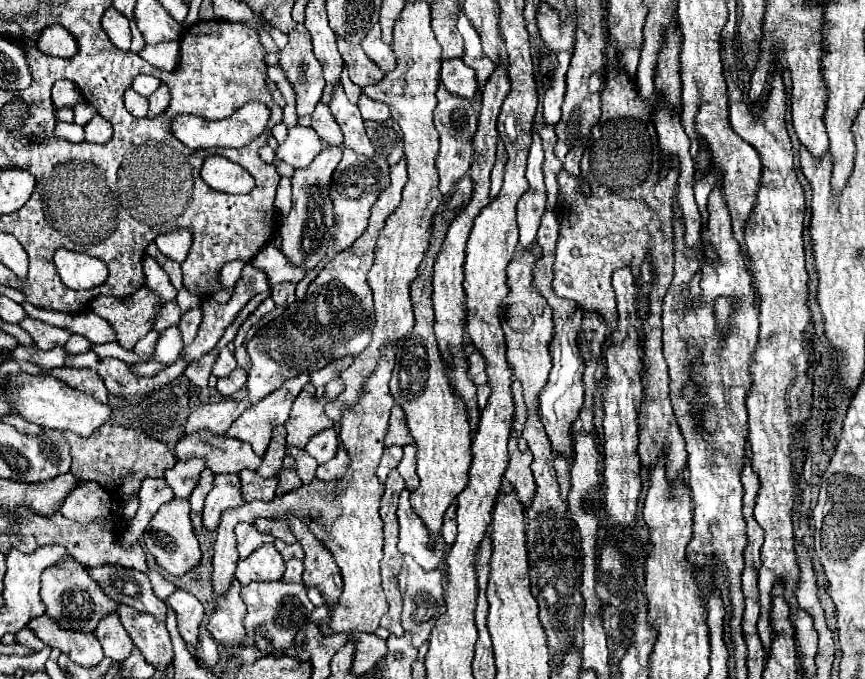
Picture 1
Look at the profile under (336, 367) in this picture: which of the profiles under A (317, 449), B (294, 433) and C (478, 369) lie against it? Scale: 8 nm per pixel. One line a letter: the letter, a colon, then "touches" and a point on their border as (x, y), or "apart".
A: apart
B: touches (315, 391)
C: apart

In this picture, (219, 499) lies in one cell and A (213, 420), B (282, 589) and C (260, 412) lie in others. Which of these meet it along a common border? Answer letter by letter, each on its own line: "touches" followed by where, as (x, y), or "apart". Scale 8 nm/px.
A: apart
B: apart
C: apart

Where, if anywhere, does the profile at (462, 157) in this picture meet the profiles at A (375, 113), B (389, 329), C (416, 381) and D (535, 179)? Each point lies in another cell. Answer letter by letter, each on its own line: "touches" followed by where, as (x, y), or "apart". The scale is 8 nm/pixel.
A: apart
B: touches (438, 140)
C: touches (457, 183)
D: apart

